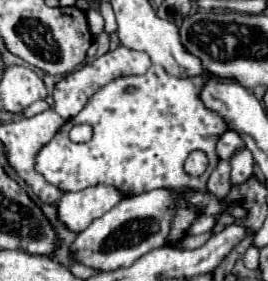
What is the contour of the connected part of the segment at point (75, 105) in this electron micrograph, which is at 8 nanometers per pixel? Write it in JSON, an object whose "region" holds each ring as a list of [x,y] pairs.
{"region":[[[117,47],[115,51],[107,51],[105,55],[93,59],[91,63],[85,63],[81,69],[67,73],[59,83],[55,83],[53,89],[53,99],[55,99],[55,111],[63,117],[63,119],[71,119],[79,113],[79,109],[83,109],[83,105],[87,103],[87,97],[91,97],[91,93],[97,93],[103,85],[111,83],[115,77],[123,77],[123,75],[141,75],[151,67],[151,57],[147,57],[147,53],[143,51],[133,51],[127,47]]]}

